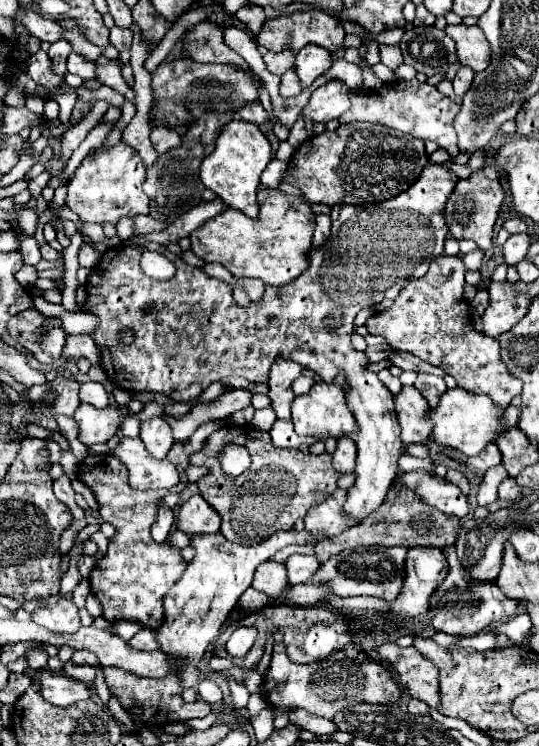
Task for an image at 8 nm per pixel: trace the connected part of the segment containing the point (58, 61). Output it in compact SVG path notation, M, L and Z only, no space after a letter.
M59 39L55 41L51 47L49 47L49 57L53 61L53 71L59 73L59 75L65 75L67 73L67 67L65 67L65 61L71 53L71 43L67 39Z

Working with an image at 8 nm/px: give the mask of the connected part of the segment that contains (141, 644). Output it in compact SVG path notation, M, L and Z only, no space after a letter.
M141 629L133 639L131 647L137 647L141 651L153 651L157 649L157 629Z

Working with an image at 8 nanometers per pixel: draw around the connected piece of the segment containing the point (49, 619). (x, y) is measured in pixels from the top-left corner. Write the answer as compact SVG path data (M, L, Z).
M59 599L53 605L35 609L31 613L31 619L51 631L59 633L73 633L81 627L81 619L77 613L77 607L71 599Z

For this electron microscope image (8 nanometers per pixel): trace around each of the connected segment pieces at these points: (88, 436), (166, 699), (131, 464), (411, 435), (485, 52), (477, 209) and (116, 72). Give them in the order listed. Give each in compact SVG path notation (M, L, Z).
M81 403L73 415L79 425L79 441L87 447L93 443L107 443L119 431L121 413L121 407L107 405L103 409L97 409L89 403Z
M105 669L105 681L109 689L119 697L125 709L133 705L143 707L143 719L149 725L165 725L165 723L175 723L175 721L185 721L185 719L195 719L195 717L207 717L211 713L211 707L203 701L195 701L195 703L183 701L181 683L173 671L163 679L149 679L149 677L137 677L125 671L117 671L117 669Z
M121 437L121 443L113 455L117 455L129 469L129 485L133 489L169 489L179 481L175 465L169 461L153 459L139 437Z
M405 385L393 395L393 401L403 443L423 443L429 439L431 423L427 421L427 401L423 395L413 385Z
M447 25L445 33L457 43L457 57L461 65L471 67L473 71L483 71L489 65L491 59L491 49L489 41L481 33L477 25L467 27L467 25Z
M483 167L479 171L473 171L471 177L459 179L457 185L455 185L455 191L447 199L447 205L445 205L445 211L443 211L451 237L471 239L483 251L491 249L493 225L495 225L503 197L505 197L505 193L503 193L503 187L499 183L497 167Z
M103 65L103 67L97 69L97 77L95 79L101 81L103 85L107 85L107 87L119 91L121 95L129 97L129 101L135 103L135 91L125 83L125 79L121 75L121 67L117 67L117 65Z

